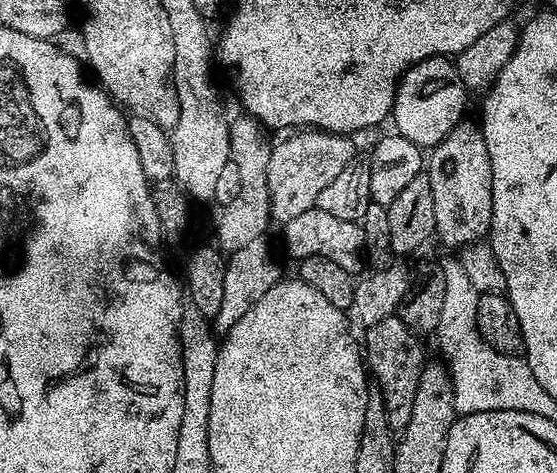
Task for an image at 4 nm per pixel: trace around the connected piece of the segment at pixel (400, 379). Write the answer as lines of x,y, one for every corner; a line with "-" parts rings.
395,314
376,322
371,328
365,329
366,348
364,347
364,364
374,375
376,391
384,398
386,417
391,429
401,430
408,426
408,418
412,418
412,402
416,402
416,386
420,386
420,374
428,363
428,357
422,353
422,344
413,330
404,323
401,315

